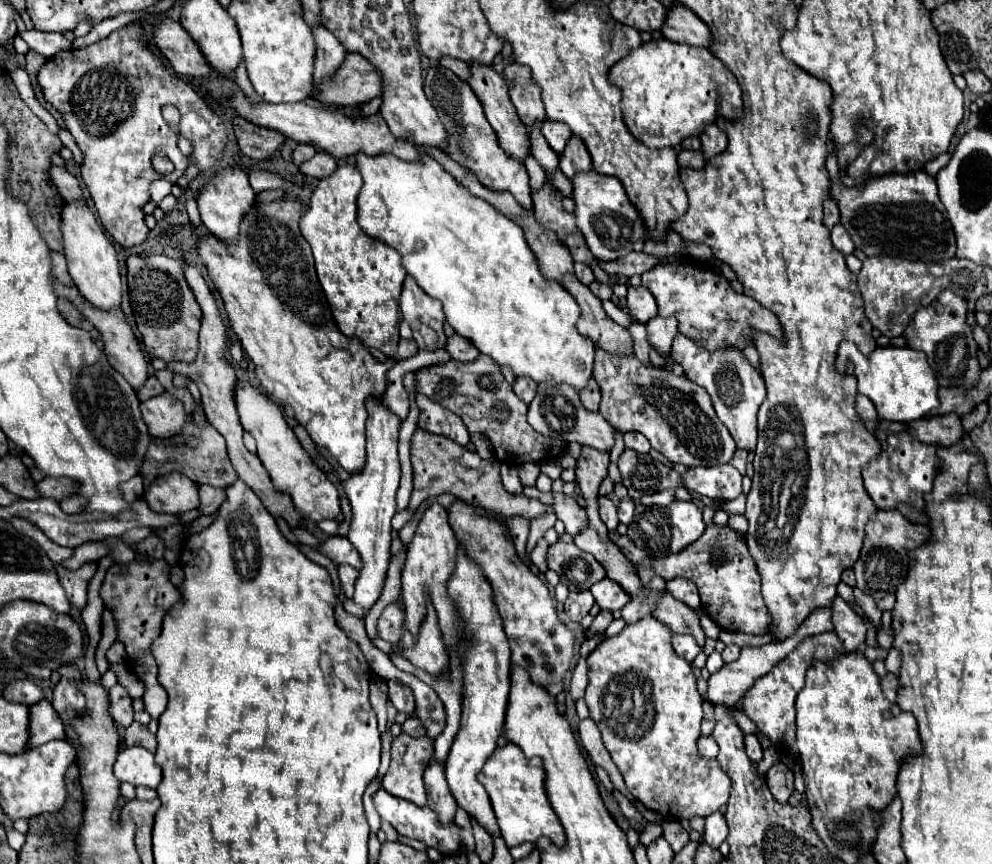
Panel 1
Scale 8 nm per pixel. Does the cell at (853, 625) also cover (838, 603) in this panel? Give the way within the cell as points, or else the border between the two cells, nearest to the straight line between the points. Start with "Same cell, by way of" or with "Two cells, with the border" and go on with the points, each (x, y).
Same cell, by way of (850, 614)

